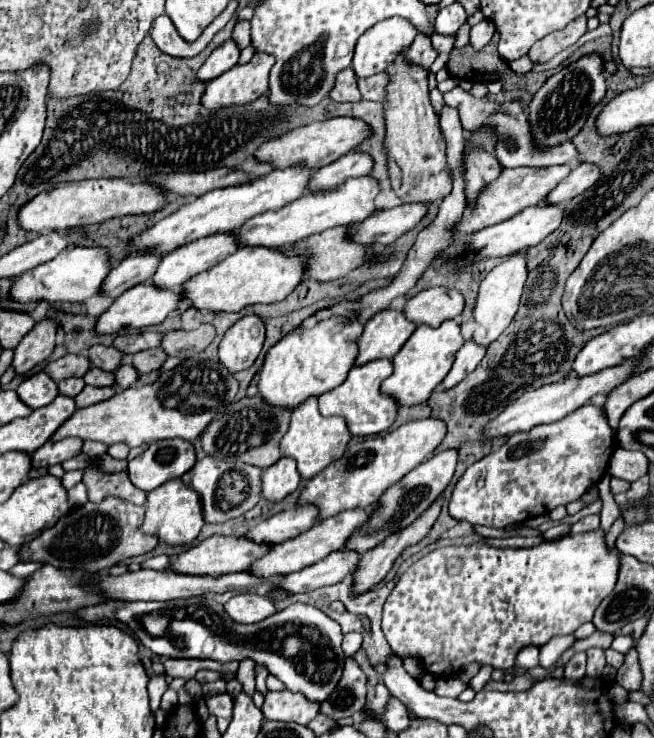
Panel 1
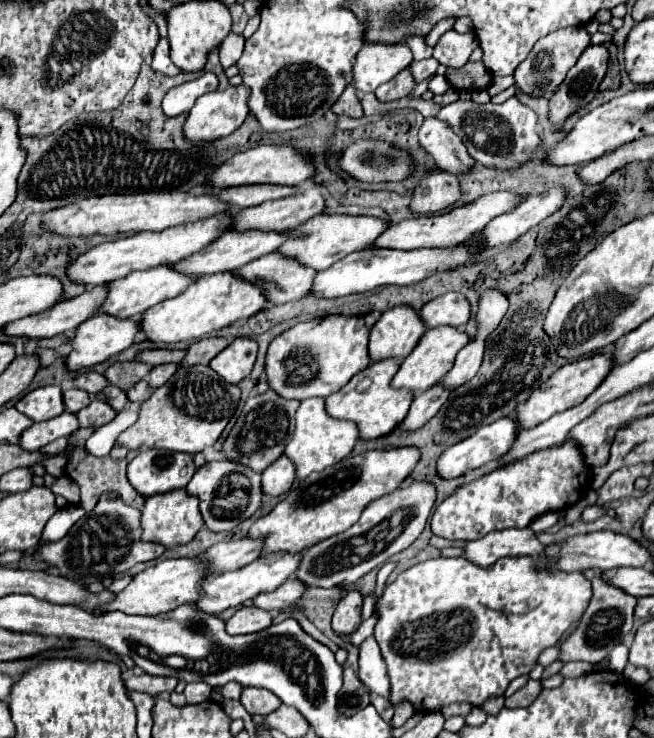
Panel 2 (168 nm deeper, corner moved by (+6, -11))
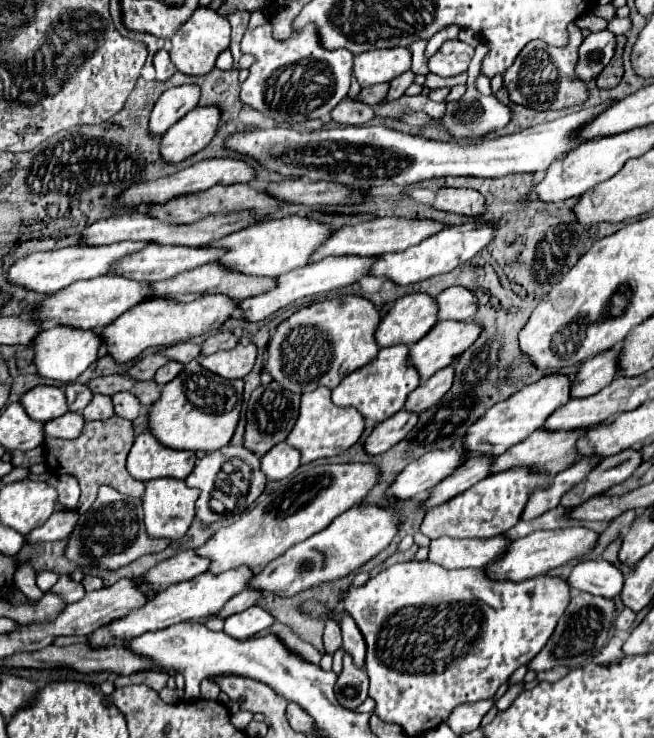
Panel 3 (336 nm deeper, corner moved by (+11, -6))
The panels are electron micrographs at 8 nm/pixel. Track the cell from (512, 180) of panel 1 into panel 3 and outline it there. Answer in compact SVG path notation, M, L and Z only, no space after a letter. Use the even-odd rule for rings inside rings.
M375 217L371 221L363 221L357 225L347 225L337 229L329 241L311 257L311 263L327 257L327 255L383 255L383 253L399 253L407 247L421 243L441 229L445 229L447 223L435 221L435 219L405 219L405 217Z

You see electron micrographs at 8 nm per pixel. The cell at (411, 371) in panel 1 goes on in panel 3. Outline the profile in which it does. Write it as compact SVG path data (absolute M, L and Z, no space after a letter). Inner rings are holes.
M437 321L421 341L409 347L407 363L419 373L421 381L425 381L435 371L451 365L469 345L473 345L479 333L481 327L473 321Z

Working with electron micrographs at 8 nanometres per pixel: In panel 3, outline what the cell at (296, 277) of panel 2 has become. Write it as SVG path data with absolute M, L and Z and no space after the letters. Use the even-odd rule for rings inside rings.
M209 263L209 265L197 267L197 271L187 271L187 273L181 273L177 277L173 277L173 279L153 283L151 297L167 297L167 299L189 301L189 299L197 299L199 295L207 295L207 293L225 293L225 295L241 301L241 299L247 299L247 297L261 295L261 293L265 293L273 287L277 287L277 279L245 275L245 273L239 273L239 271L229 271L227 267L221 267L219 263Z

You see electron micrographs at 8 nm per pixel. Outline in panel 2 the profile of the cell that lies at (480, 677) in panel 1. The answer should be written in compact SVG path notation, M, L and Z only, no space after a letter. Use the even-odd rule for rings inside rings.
M458 702L444 707L441 710L445 720L450 718L452 715L468 715L473 706L468 702Z

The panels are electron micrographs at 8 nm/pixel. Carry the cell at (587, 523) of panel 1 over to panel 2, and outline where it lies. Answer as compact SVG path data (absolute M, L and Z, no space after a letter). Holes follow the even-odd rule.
M506 528L490 532L484 538L464 544L464 558L480 568L490 568L496 560L506 556L536 556L544 544L540 544L530 528Z

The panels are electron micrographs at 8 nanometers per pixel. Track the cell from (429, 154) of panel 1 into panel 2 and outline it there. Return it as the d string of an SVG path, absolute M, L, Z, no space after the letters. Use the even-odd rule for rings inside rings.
M436 170L426 176L412 194L412 212L416 214L438 214L452 208L460 200L458 178L450 172Z

